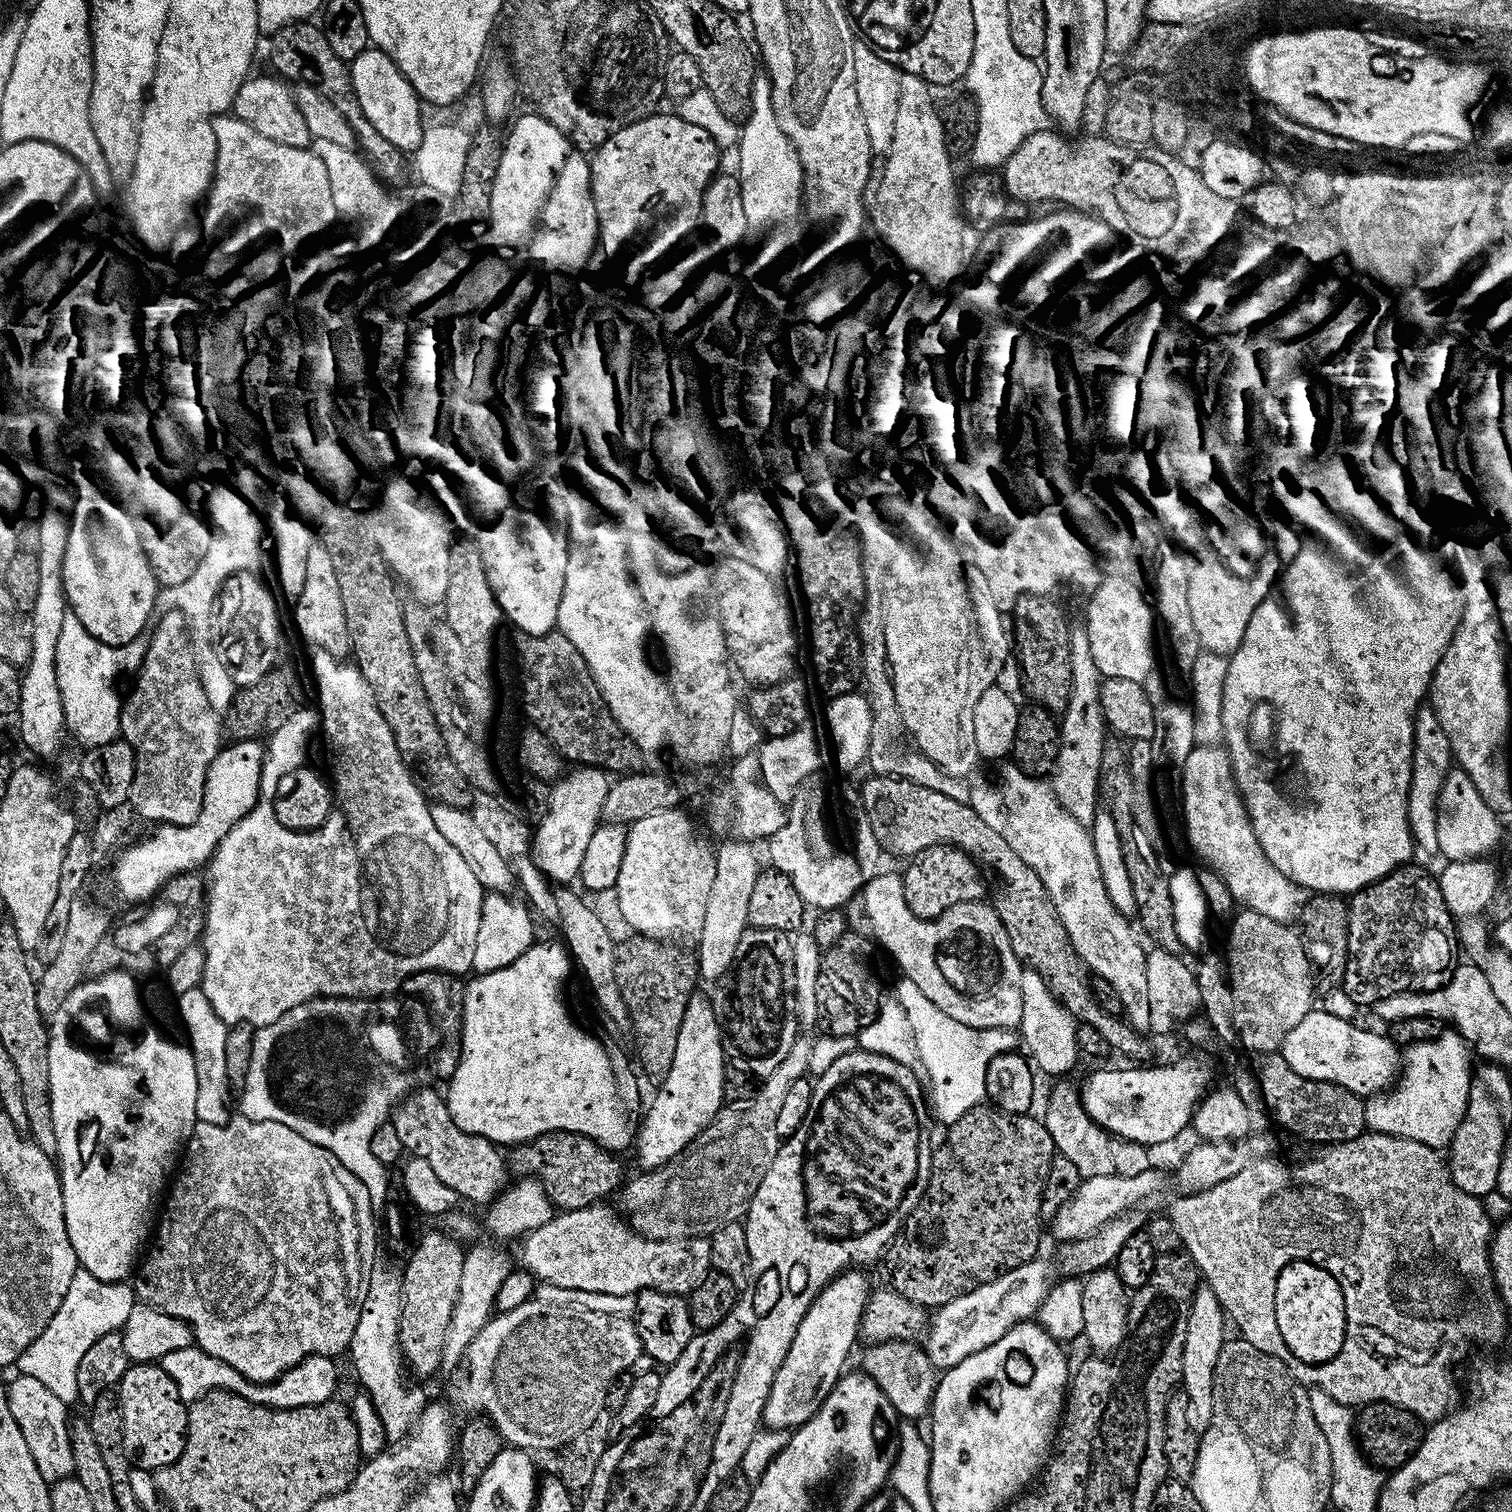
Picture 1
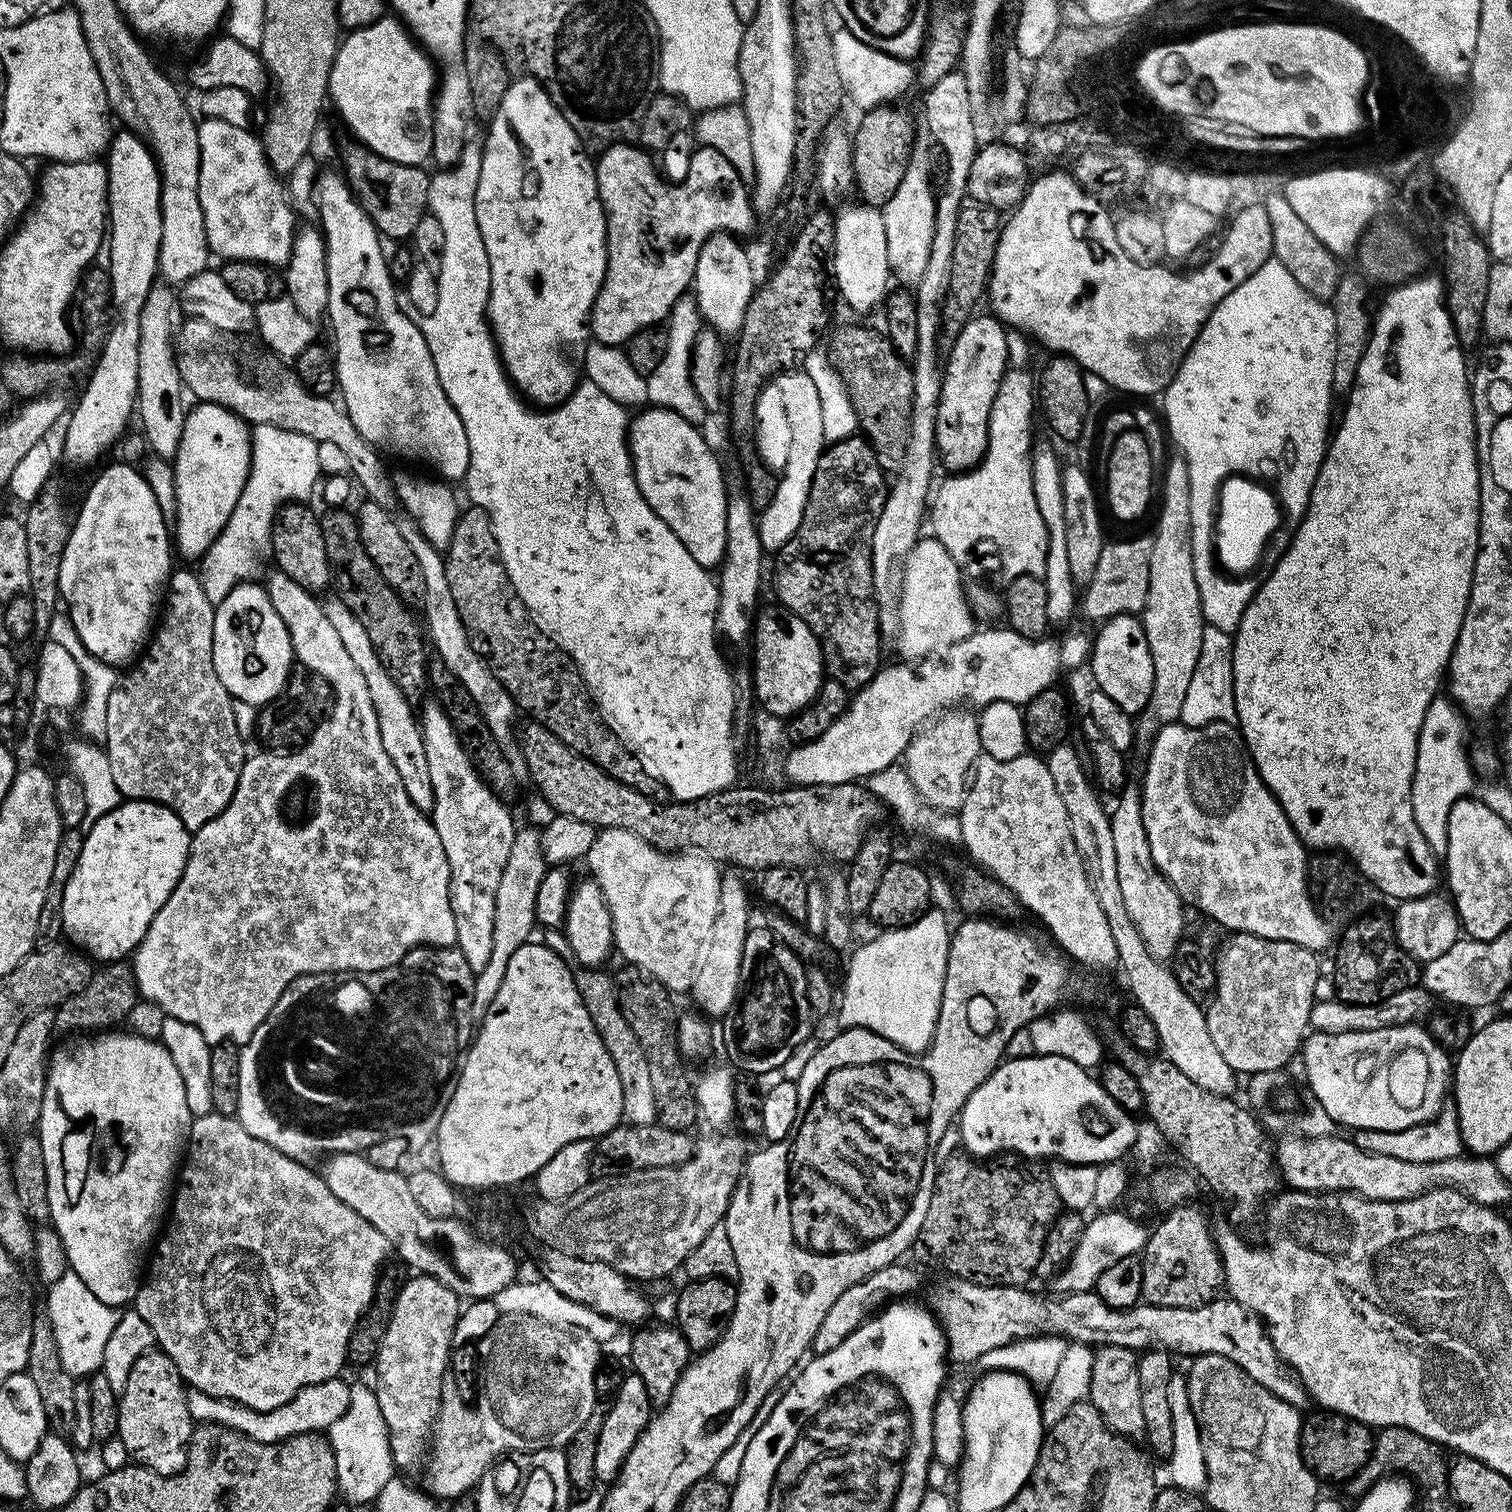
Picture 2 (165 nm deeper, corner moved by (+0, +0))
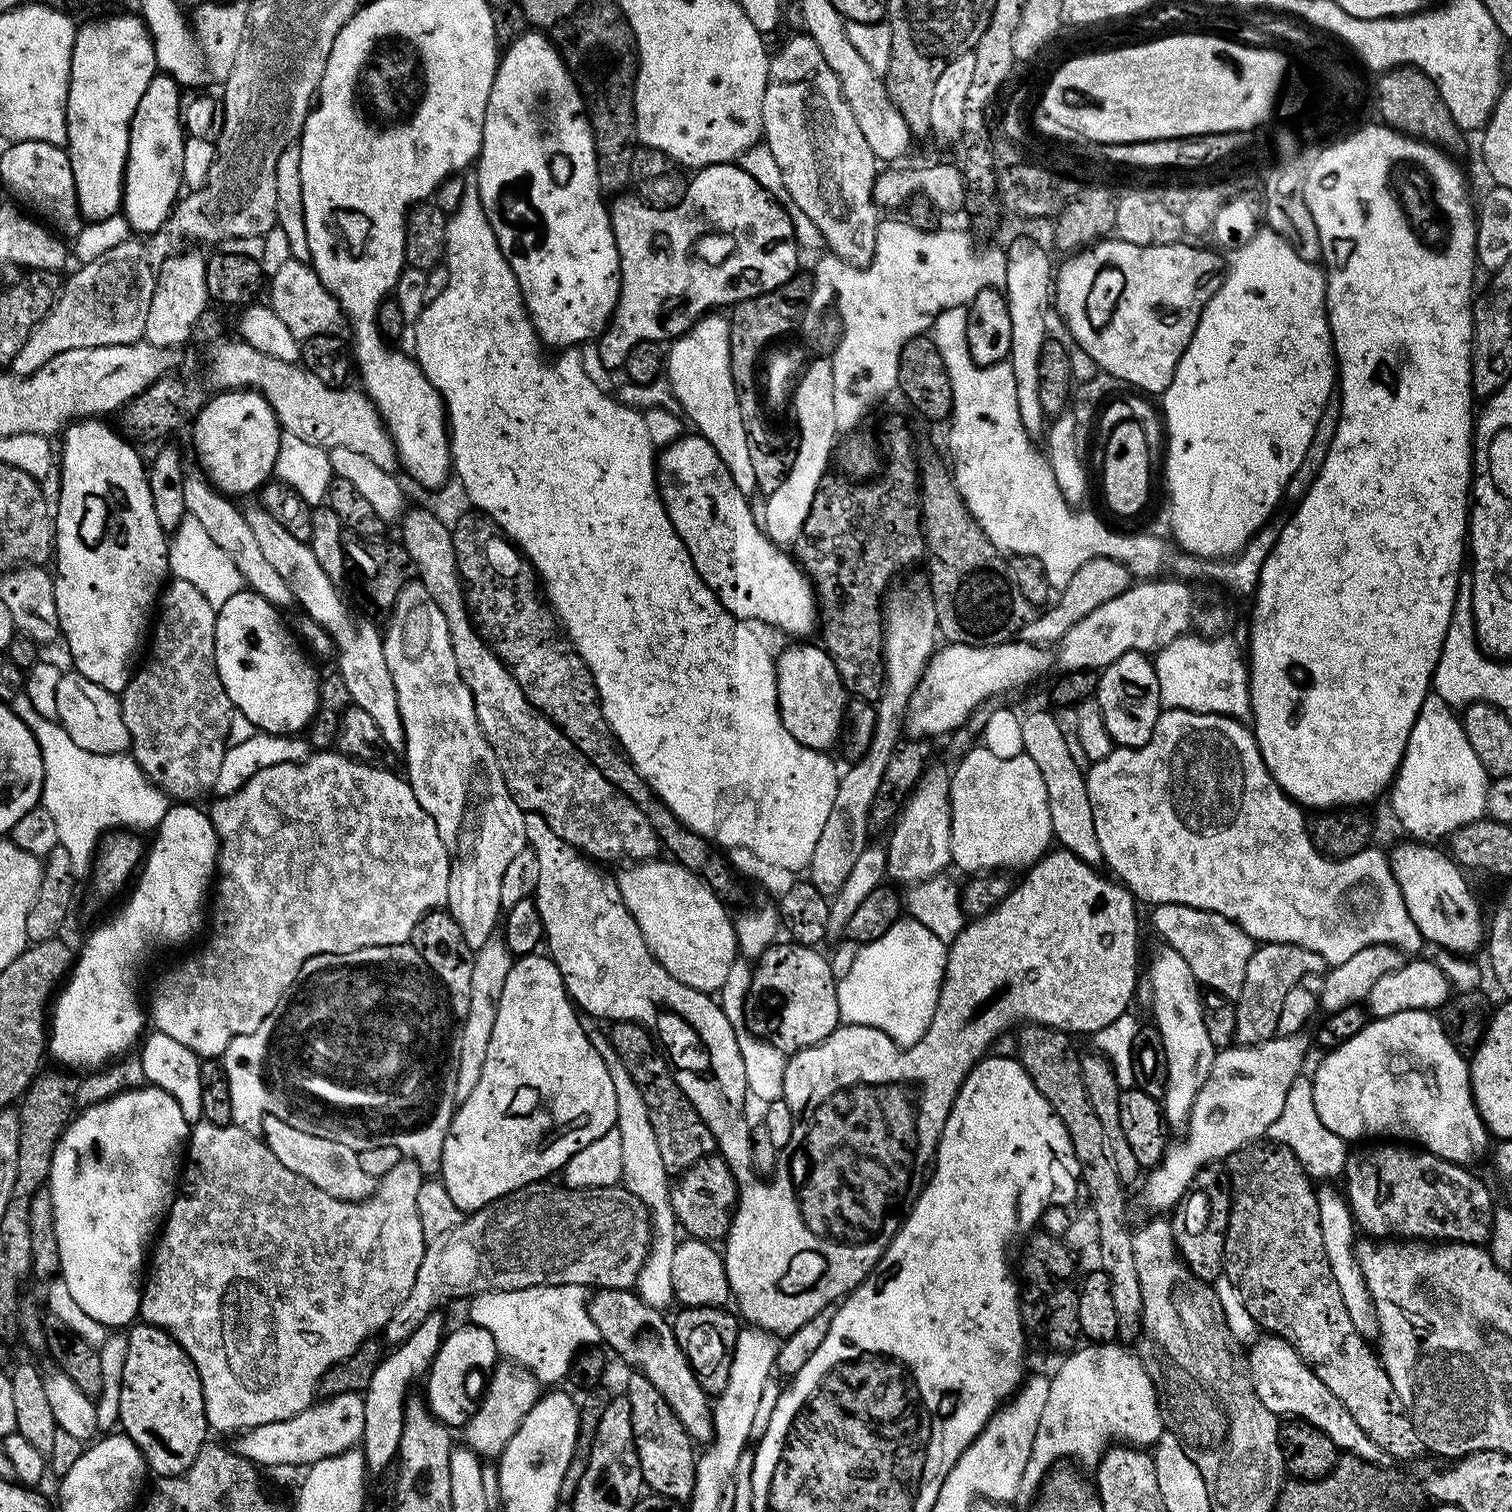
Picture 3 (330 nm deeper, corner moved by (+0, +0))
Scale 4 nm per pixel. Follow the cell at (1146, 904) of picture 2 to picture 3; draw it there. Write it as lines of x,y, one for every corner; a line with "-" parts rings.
1160,946
1160,949
1152,956
1152,961
1147,961
1146,976
1148,972
1148,984
1152,987
1152,1016
1154,1027
1162,1034
1162,1046
1166,1046
1166,1070
1168,1081
1164,1087
1164,1099
1162,1101
1164,1119
1169,1125
1187,1125
1188,1115
1194,1106
1194,1098
1198,1098
1198,1090
1206,1082
1210,1074
1210,1066
1214,1062
1218,1049
1210,1042
1206,1035
1206,1022
1202,1022
1202,1006
1200,997
1202,995
1201,985
1197,984
1190,966
1178,954
1178,950
1167,946

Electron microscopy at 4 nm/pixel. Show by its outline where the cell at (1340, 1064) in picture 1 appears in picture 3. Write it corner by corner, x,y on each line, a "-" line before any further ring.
1422,1008
1402,1010
1398,1014
1390,1014
1381,1020
1373,1019
1371,1022
1365,1023
1364,1029
1361,1032
1354,1034
1348,1040
1339,1041
1335,1047
1336,1049
1317,1066
1316,1073
1310,1076
1313,1086
1314,1108
1318,1112
1318,1118
1322,1120
1322,1124
1326,1126
1327,1130
1340,1135
1347,1142
1360,1140
1363,1136
1372,1136
1368,1138
1384,1138
1387,1137
1384,1135
1389,1132
1392,1135
1389,1137
1395,1138
1397,1141
1411,1142
1413,1145
1419,1146
1423,1151
1433,1152
1438,1158
1449,1160
1451,1164
1462,1164
1465,1166
1471,1165
1471,1160
1478,1159
1484,1151
1485,1153
1489,1151
1490,1142
1488,1144
1488,1140
1490,1141
1490,1133
1484,1126
1484,1119
1480,1117
1479,1110
1476,1109
1476,1103
1472,1097
1472,1084
1468,1081
1469,1061
1465,1059
1460,1049
1454,1047
1450,1042
1450,1038
1446,1038
1446,1034
1440,1025
1439,1015

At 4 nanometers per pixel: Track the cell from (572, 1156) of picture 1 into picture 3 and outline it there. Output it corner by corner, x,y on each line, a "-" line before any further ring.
719,1154
698,1161
693,1168
679,1173
680,1180
671,1185
672,1215
677,1221
692,1224
691,1235
705,1242
720,1242
728,1235
732,1214
736,1206
738,1185
730,1166

